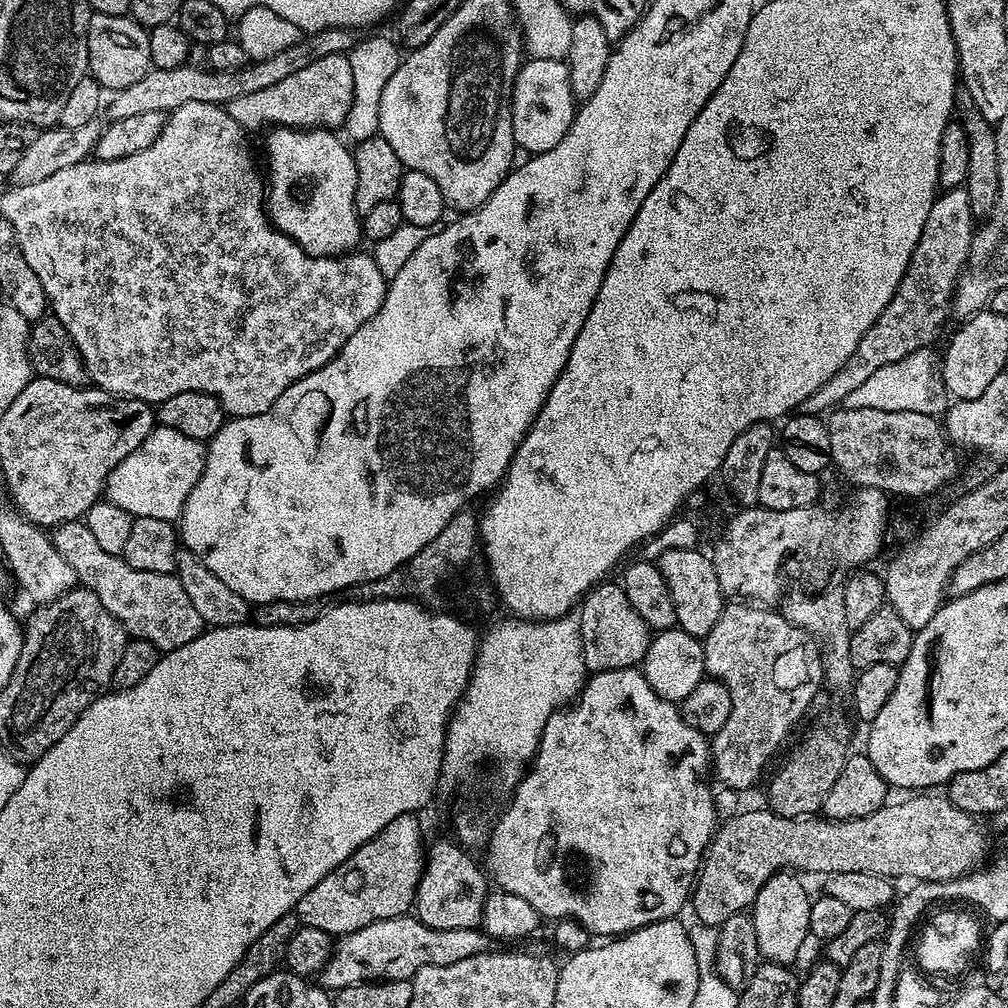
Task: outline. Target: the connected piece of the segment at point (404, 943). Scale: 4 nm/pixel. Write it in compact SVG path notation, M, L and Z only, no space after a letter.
M405 914L386 918L382 922L370 922L370 926L362 926L362 930L354 930L348 936L341 936L335 941L332 957L320 971L318 983L325 990L348 988L352 984L374 984L382 980L411 980L422 966L450 966L454 962L462 962L462 958L474 958L478 954L501 951L501 941L490 938L479 927L462 930L434 930L434 926L426 926L415 915Z

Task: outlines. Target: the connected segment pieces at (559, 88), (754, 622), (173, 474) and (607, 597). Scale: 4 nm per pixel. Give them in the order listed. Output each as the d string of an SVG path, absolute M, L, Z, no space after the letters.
M525 59L512 83L512 137L517 149L528 154L554 150L562 142L562 134L570 130L578 101L570 86L570 70L562 60Z
M728 602L725 603L722 614L718 618L718 622L714 622L714 630L710 630L710 634L703 637L704 645L704 670L705 673L713 680L720 680L726 686L726 690L730 690L730 718L726 718L726 726L722 726L722 730L718 730L716 735L710 740L710 772L714 777L717 776L722 783L728 788L752 788L760 780L760 775L764 772L764 767L772 760L772 755L779 750L784 744L784 739L792 732L792 727L799 722L804 716L804 711L812 704L812 699L819 694L820 688L824 684L824 667L822 666L822 658L820 657L820 645L809 632L799 628L797 624L791 624L788 619L779 611L771 612L771 607L757 606L752 602Z
M153 427L142 446L138 446L134 454L126 454L126 458L114 466L108 476L106 499L114 506L122 506L122 510L134 518L179 521L190 490L194 490L202 476L205 451L205 441L186 438L186 434L178 434L178 430Z
M608 583L597 584L578 605L584 667L589 673L635 668L643 661L650 643L650 629L638 618L634 606L630 606L624 589L619 583Z

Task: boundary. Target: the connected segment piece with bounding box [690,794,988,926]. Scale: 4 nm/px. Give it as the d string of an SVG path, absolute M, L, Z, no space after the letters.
M912 794L909 800L900 800L897 804L893 802L885 803L884 807L879 808L874 814L863 816L862 818L854 818L853 820L830 820L827 818L801 818L799 816L778 816L775 812L767 807L761 806L753 812L740 812L737 816L732 816L728 821L721 823L717 827L711 844L708 845L707 852L704 853L704 859L700 865L700 871L697 875L695 885L692 889L690 897L690 908L696 911L695 919L702 924L711 924L719 926L726 922L726 918L743 913L745 910L751 909L752 903L756 900L758 890L764 883L771 878L776 872L783 872L785 869L795 870L797 873L804 872L824 872L823 874L831 874L834 872L849 872L850 870L858 870L866 874L878 874L889 878L897 878L896 876L909 876L912 882L927 882L929 884L945 884L947 880L959 880L968 875L970 872L977 871L985 863L984 855L988 852L988 836L984 833L984 828L977 817L966 814L966 810L958 810L958 806L954 806L944 794Z

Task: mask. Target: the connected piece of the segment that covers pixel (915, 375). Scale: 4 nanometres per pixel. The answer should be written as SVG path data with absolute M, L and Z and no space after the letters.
M931 347L922 350L914 350L914 354L906 354L898 362L890 362L890 366L882 366L875 374L870 374L862 386L857 386L850 394L846 394L843 407L865 408L866 410L914 410L918 414L939 417L946 408L946 393L938 379L938 360L932 357Z

